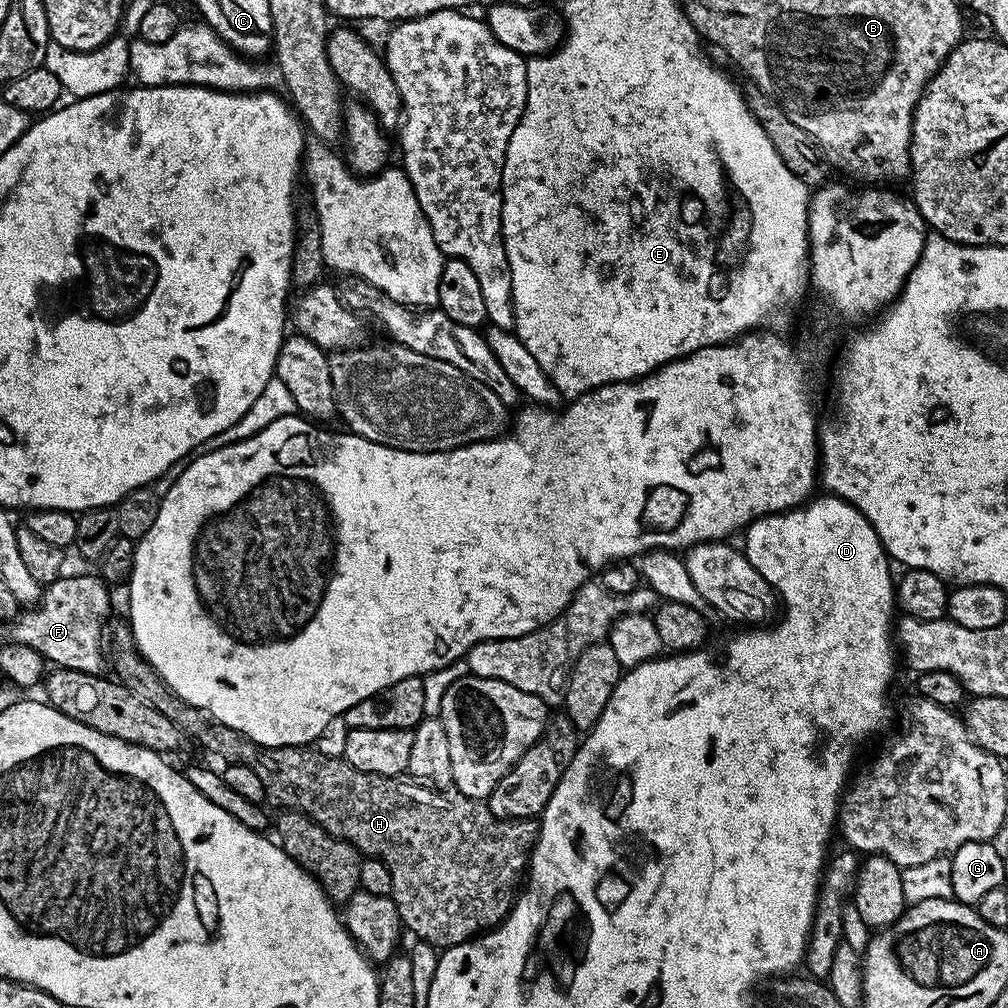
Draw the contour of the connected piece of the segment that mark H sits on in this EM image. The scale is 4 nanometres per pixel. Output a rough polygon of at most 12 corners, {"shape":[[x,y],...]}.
{"shape":[[127,627],[130,694],[277,809],[386,862],[401,925],[440,950],[516,903],[539,819],[263,748],[178,698]]}

